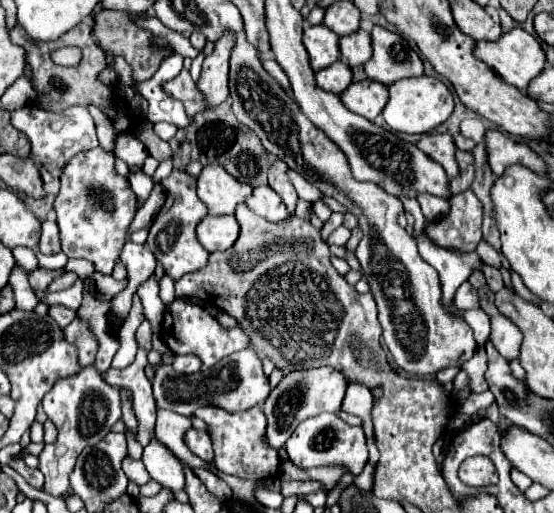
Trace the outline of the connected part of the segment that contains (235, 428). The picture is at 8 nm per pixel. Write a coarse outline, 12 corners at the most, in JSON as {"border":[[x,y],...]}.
{"border":[[200,407],[214,463],[252,481],[278,477],[260,407]]}

